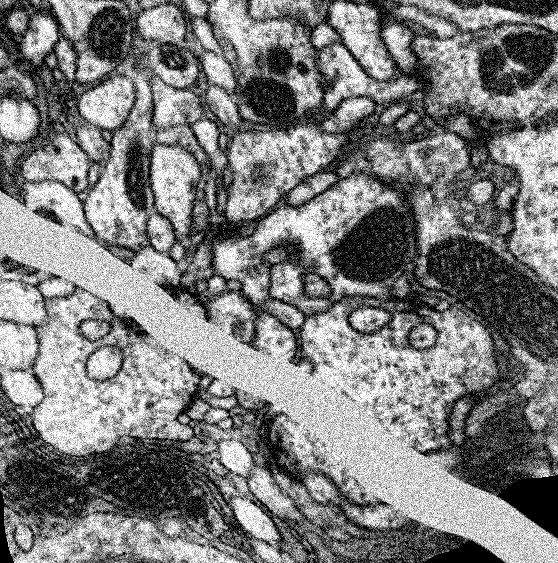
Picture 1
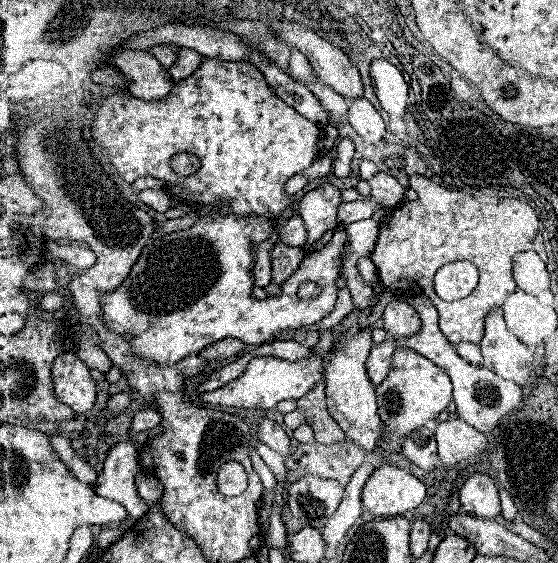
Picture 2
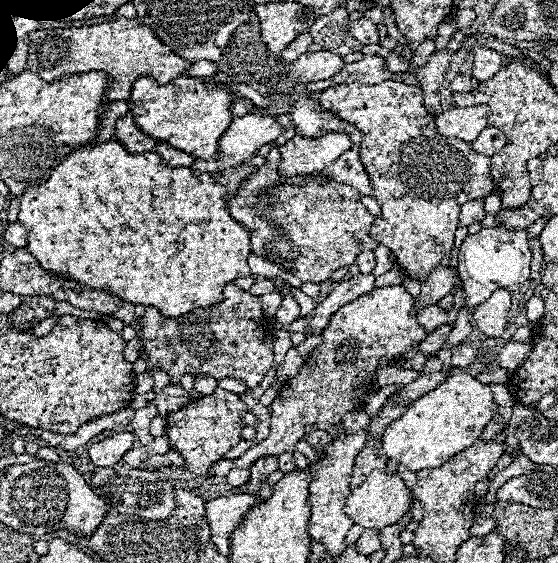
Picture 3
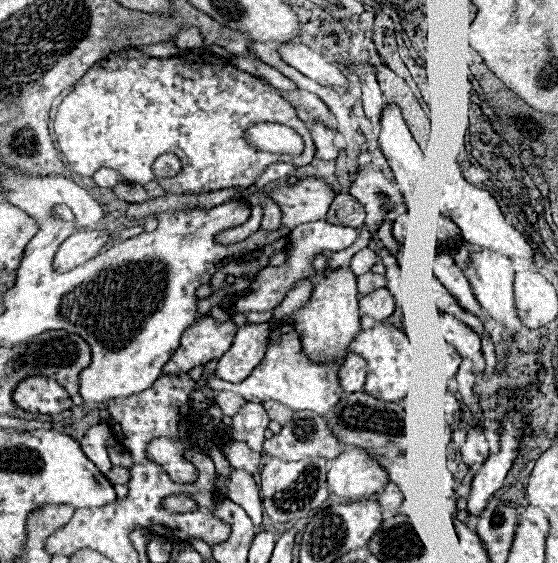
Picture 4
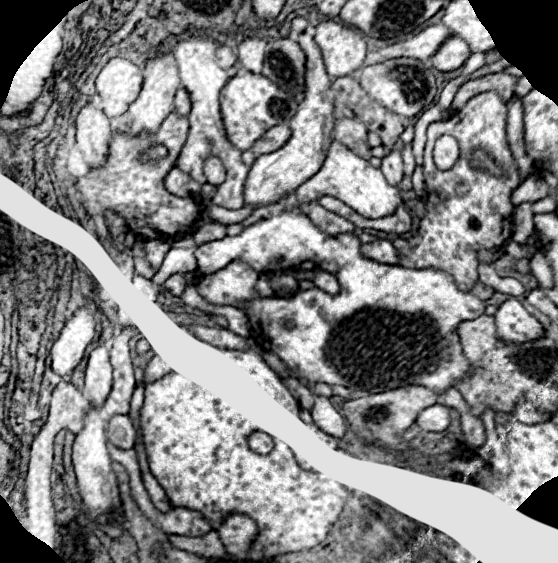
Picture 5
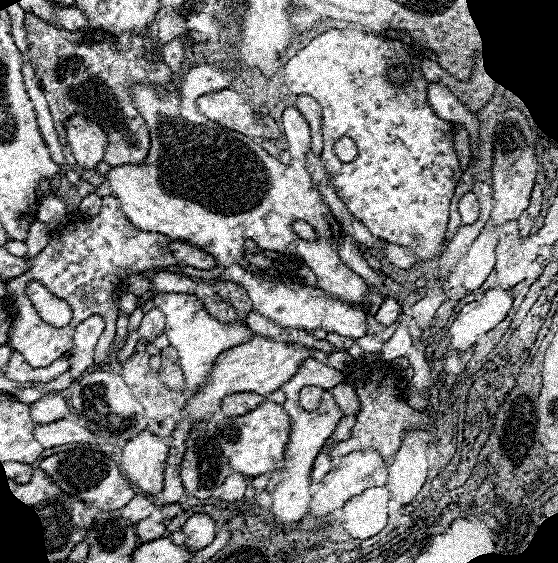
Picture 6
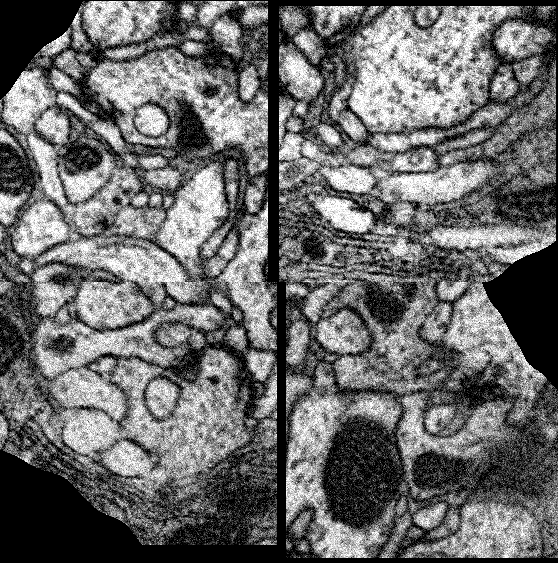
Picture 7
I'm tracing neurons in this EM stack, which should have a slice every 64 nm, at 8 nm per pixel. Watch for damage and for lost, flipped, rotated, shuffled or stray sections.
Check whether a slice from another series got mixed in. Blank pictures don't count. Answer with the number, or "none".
3

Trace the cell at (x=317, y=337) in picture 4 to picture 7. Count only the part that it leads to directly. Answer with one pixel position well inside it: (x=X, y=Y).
(x=143, y=263)

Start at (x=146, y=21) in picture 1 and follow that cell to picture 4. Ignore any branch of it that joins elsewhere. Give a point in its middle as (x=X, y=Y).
(x=259, y=556)

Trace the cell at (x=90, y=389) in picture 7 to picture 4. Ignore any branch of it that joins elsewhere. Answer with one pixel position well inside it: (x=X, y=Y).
(x=492, y=275)

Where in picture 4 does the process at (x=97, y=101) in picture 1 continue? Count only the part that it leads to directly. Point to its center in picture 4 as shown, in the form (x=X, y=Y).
(x=353, y=475)

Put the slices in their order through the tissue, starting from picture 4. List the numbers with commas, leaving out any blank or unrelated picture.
4, 6, 5, 7, 2, 1

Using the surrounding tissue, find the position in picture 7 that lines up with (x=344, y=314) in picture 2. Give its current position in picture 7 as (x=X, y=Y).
(x=209, y=291)

